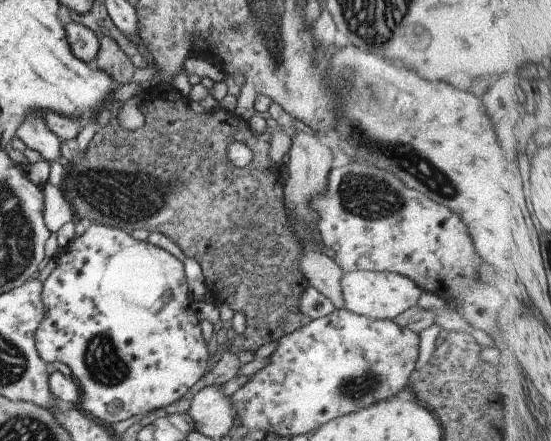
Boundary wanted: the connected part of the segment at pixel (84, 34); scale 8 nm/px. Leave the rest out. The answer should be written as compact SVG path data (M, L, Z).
M74 21L66 25L66 33L74 57L80 59L82 63L94 66L99 51L99 37L96 37L91 28L85 24Z

